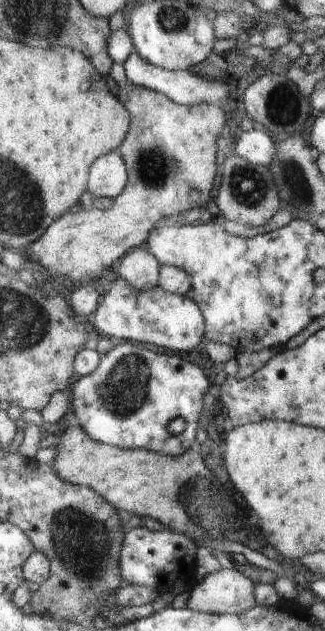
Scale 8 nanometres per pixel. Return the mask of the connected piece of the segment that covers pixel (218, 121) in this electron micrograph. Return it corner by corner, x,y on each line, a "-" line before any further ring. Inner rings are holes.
127,82
118,87
118,91
126,93
122,105
130,111
130,129
126,139
119,145
118,151
125,161
127,184
122,193
115,197
114,205
109,209
68,211
59,217
36,241
31,241
25,253
32,261
41,265
45,276
56,278
59,275
72,281
91,281
99,277
102,269
115,264
116,259
125,256
130,250
146,244
153,228
163,223
168,217
176,217
188,209
202,207
210,199
212,181
216,177
216,139
224,127
224,113
218,104
200,103
180,105
166,97
163,93
141,88

